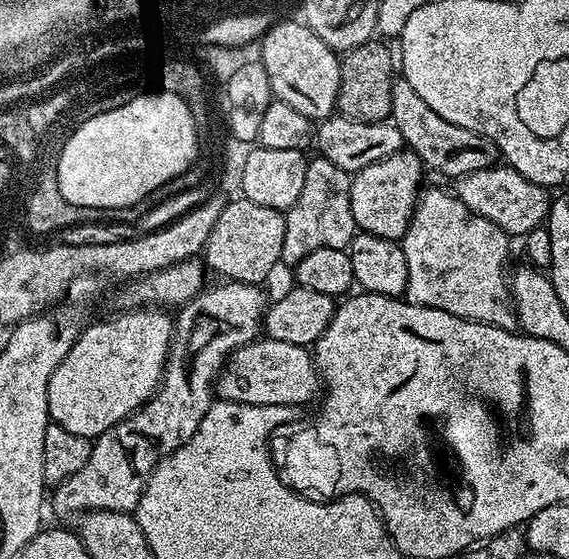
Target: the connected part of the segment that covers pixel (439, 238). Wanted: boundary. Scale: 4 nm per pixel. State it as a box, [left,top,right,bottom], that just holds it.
[402,187,518,331]

